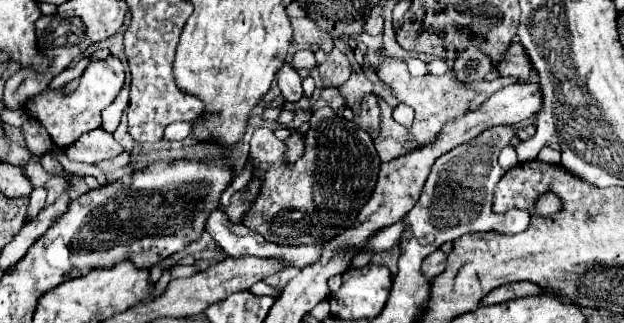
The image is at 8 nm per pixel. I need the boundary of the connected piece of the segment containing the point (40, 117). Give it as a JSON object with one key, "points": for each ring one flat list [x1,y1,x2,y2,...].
{"points":[[110,55,108,59,104,59,104,63,90,61,88,67,84,69,84,73,80,75,80,83,74,91,64,93,64,87,44,89,34,99,28,99,26,113,34,121,38,121,40,125,46,127,46,131,52,137,56,147,68,149,72,143,76,143,80,139,82,133,88,133,88,131,100,127,102,109,108,107,116,99,122,85,124,85,124,65,120,63,118,57]]}

